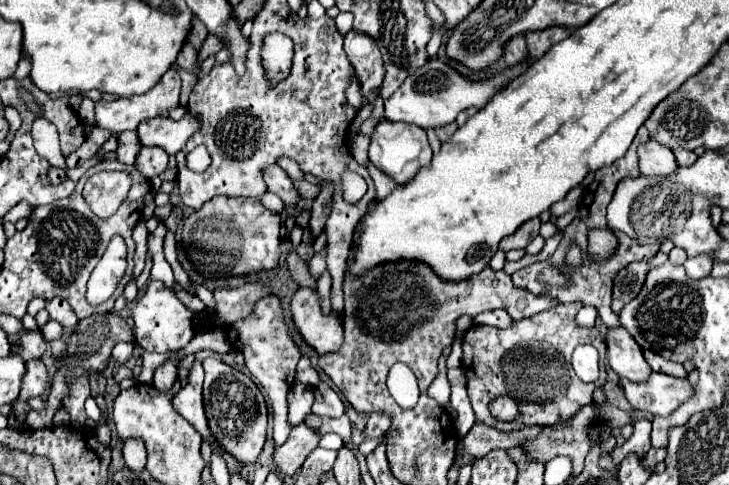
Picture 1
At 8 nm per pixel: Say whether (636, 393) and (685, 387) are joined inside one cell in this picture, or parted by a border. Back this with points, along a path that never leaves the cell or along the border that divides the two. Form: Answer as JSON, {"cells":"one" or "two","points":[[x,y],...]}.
{"cells":"one","points":[[653,390]]}

